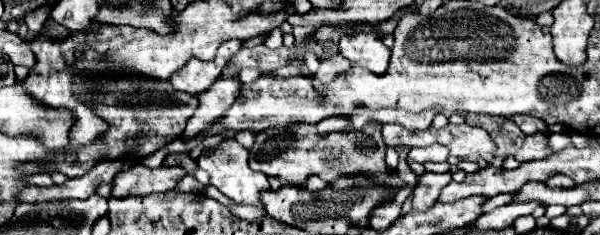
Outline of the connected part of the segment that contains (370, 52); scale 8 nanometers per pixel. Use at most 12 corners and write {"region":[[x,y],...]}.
{"region":[[374,34],[340,38],[340,54],[374,74],[388,70],[390,50]]}

